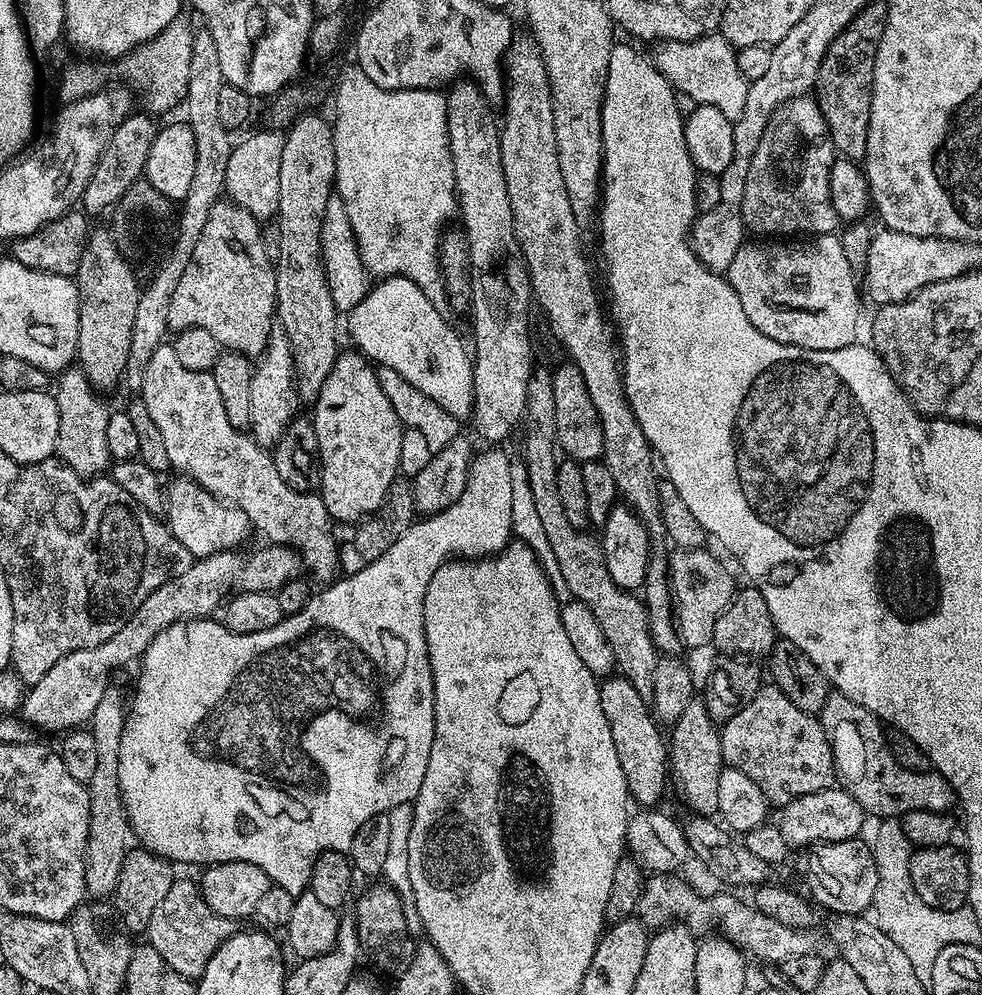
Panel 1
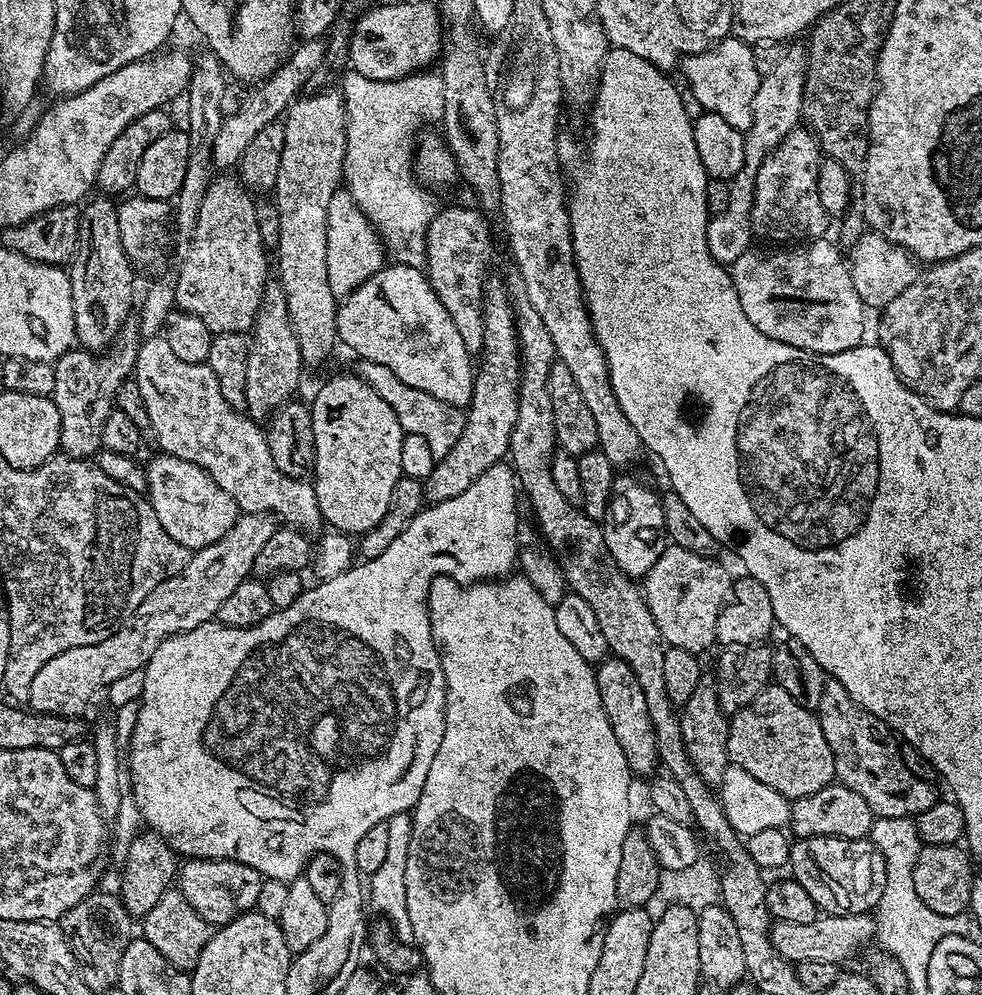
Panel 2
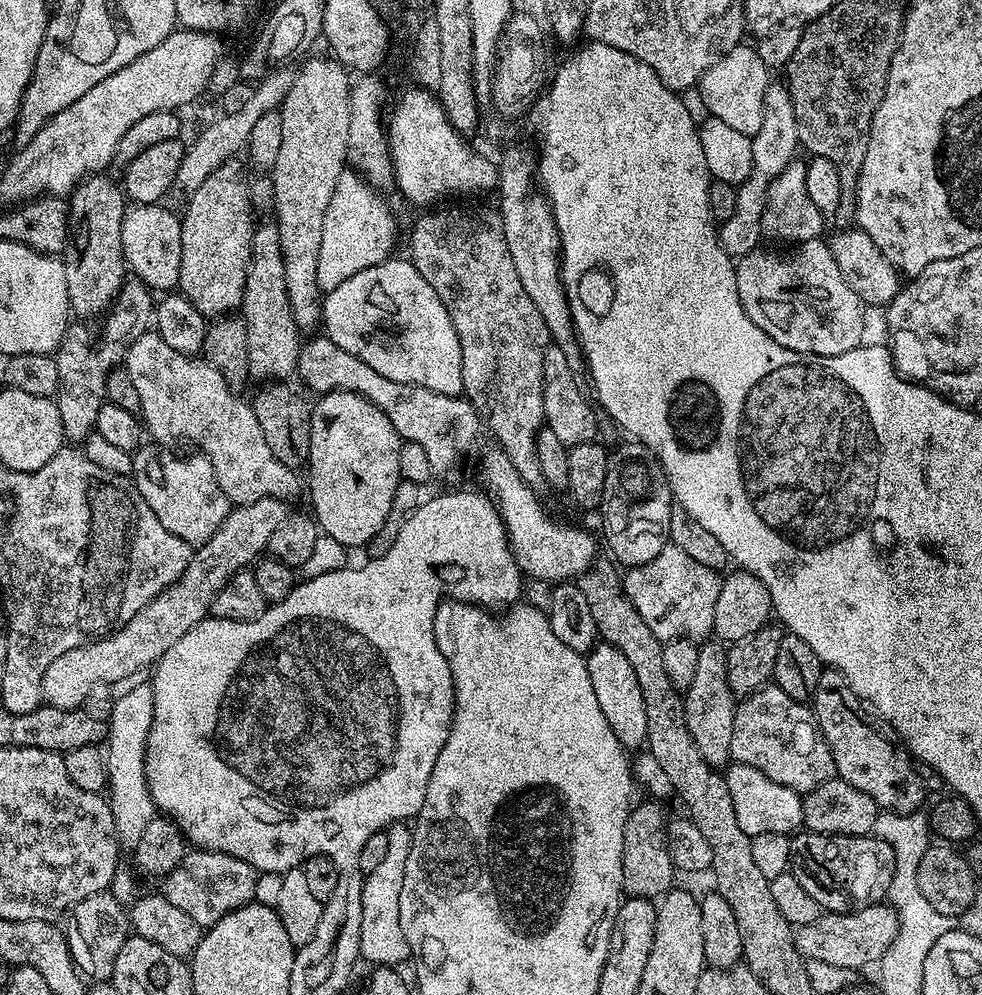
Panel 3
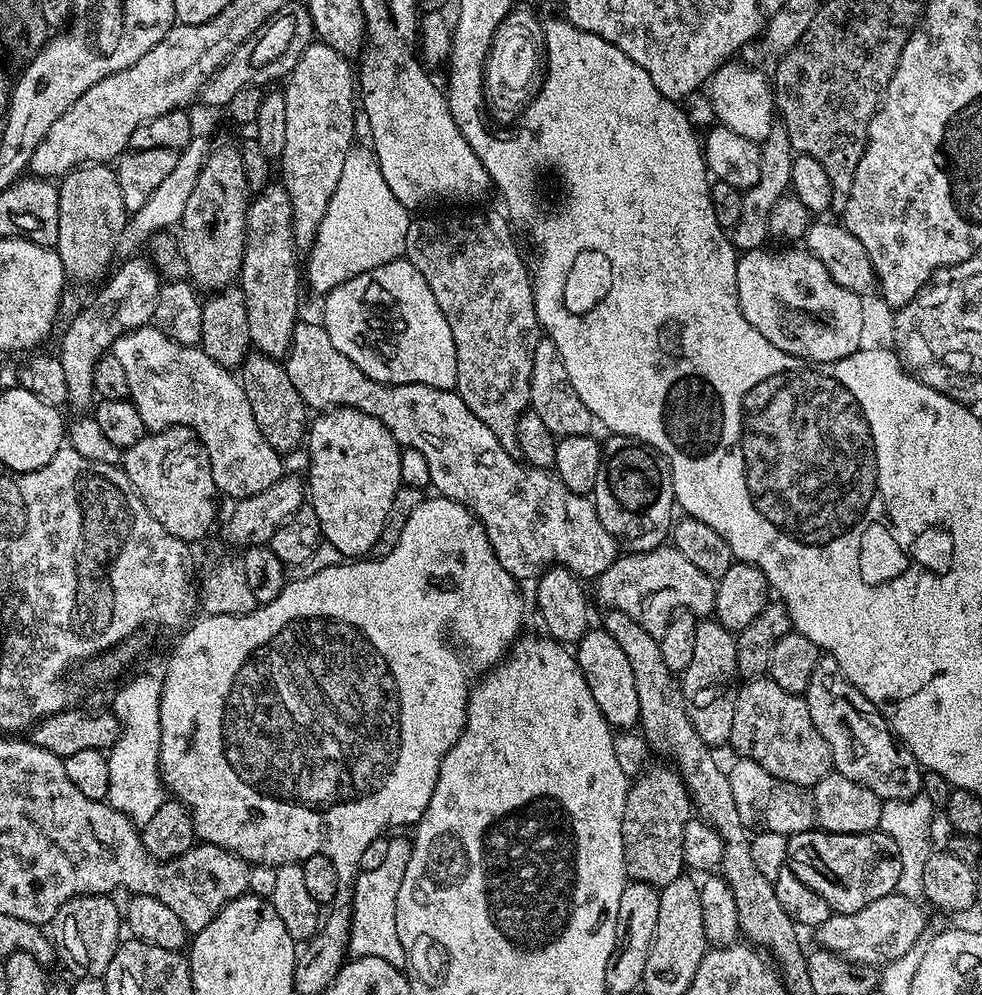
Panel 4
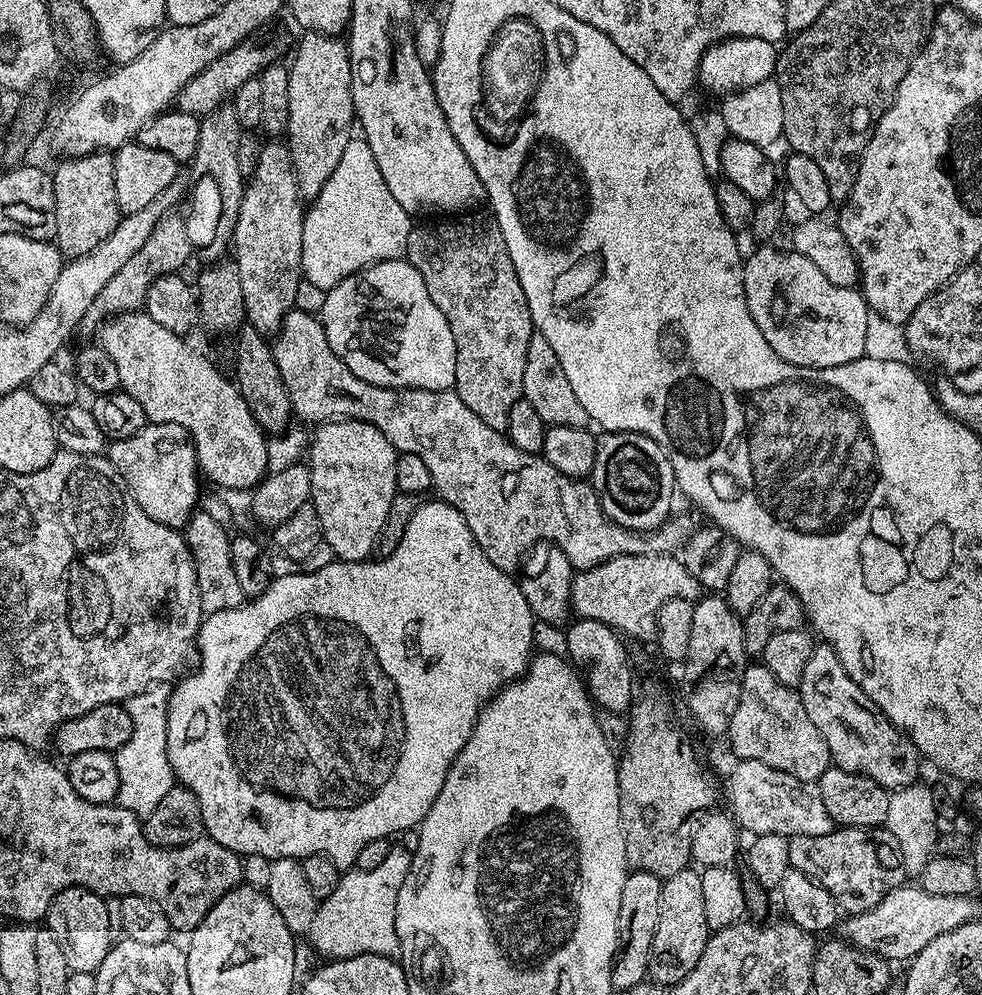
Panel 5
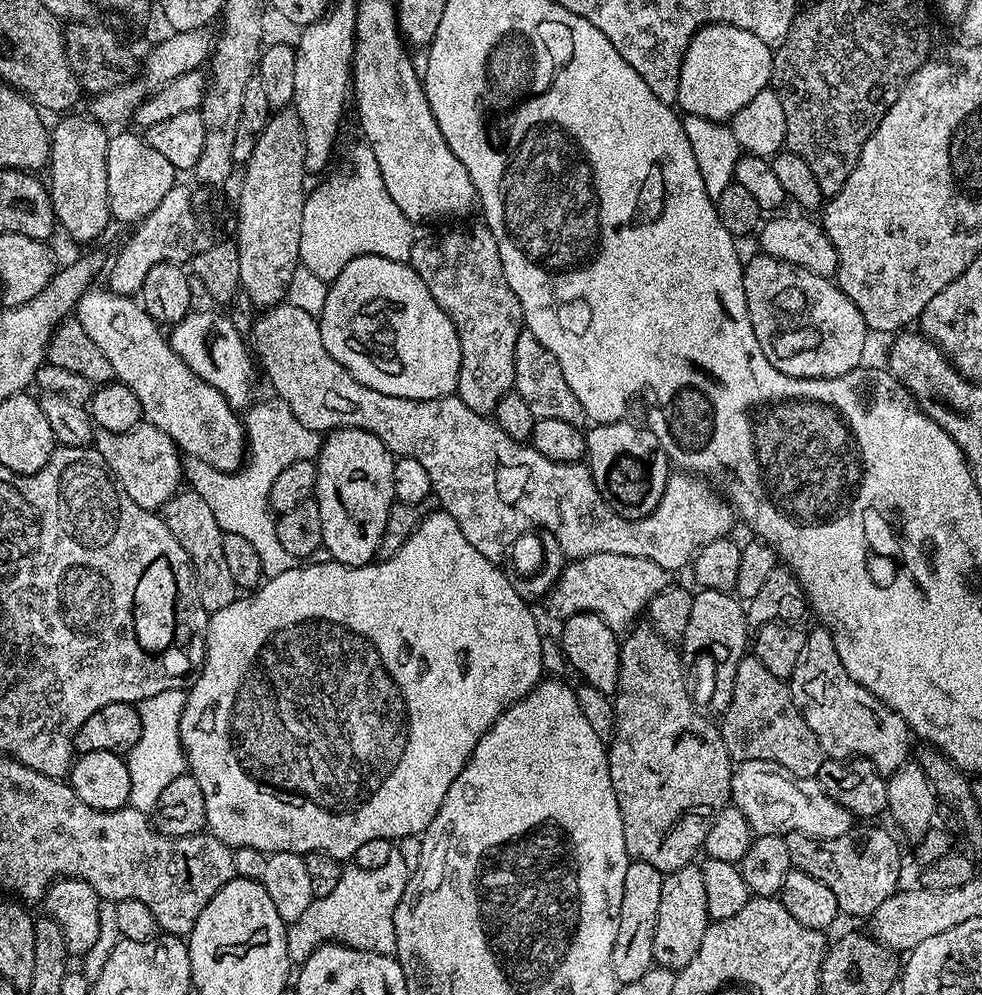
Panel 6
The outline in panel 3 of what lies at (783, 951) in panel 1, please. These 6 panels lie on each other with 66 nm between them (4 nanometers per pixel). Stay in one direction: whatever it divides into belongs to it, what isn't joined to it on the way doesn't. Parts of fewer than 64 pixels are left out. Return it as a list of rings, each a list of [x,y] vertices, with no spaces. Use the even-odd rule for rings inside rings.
[[[887,903],[871,904],[851,912],[830,912],[821,914],[809,924],[801,924],[795,929],[796,948],[805,960],[830,962],[834,966],[859,970],[867,964],[875,965],[894,942],[898,934],[896,911]]]

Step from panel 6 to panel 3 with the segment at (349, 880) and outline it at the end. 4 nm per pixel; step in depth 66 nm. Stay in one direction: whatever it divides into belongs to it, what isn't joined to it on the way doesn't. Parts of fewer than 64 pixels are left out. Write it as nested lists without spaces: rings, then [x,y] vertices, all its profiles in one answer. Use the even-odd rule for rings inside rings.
[[[397,822],[388,825],[388,845],[386,859],[373,872],[364,877],[362,894],[362,934],[361,961],[369,960],[372,966],[400,966],[411,957],[412,951],[402,934],[402,922],[398,918],[398,898],[402,894],[402,878],[406,874],[406,858],[410,858],[412,828],[407,823]]]

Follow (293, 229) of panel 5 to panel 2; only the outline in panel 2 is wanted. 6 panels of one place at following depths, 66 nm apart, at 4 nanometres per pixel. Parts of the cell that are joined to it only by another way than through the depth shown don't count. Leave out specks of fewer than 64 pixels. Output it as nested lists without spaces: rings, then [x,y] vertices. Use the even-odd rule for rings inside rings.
[[[278,282],[264,285],[264,293],[258,306],[258,314],[250,329],[248,357],[246,358],[246,412],[253,420],[264,422],[272,413],[297,395],[300,371],[306,361],[298,350],[298,338],[290,326],[290,314],[286,310],[286,294]]]

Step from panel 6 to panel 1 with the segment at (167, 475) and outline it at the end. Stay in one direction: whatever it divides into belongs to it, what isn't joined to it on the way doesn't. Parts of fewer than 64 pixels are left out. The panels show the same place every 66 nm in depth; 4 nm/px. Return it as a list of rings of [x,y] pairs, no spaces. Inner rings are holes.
[[[180,474],[172,485],[167,485],[163,515],[169,530],[190,550],[193,558],[213,556],[219,552],[230,552],[239,549],[240,543],[253,531],[250,518],[235,504],[217,500],[206,491],[201,484]]]

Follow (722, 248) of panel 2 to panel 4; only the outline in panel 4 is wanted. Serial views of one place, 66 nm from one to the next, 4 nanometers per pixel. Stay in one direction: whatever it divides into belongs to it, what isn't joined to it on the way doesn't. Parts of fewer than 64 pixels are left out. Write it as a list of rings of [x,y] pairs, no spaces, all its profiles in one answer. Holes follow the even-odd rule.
[[[783,126],[773,127],[772,132],[760,144],[760,180],[744,192],[742,215],[730,230],[733,248],[741,253],[765,247],[769,243],[770,214],[780,197],[789,191],[792,183],[794,149]]]

